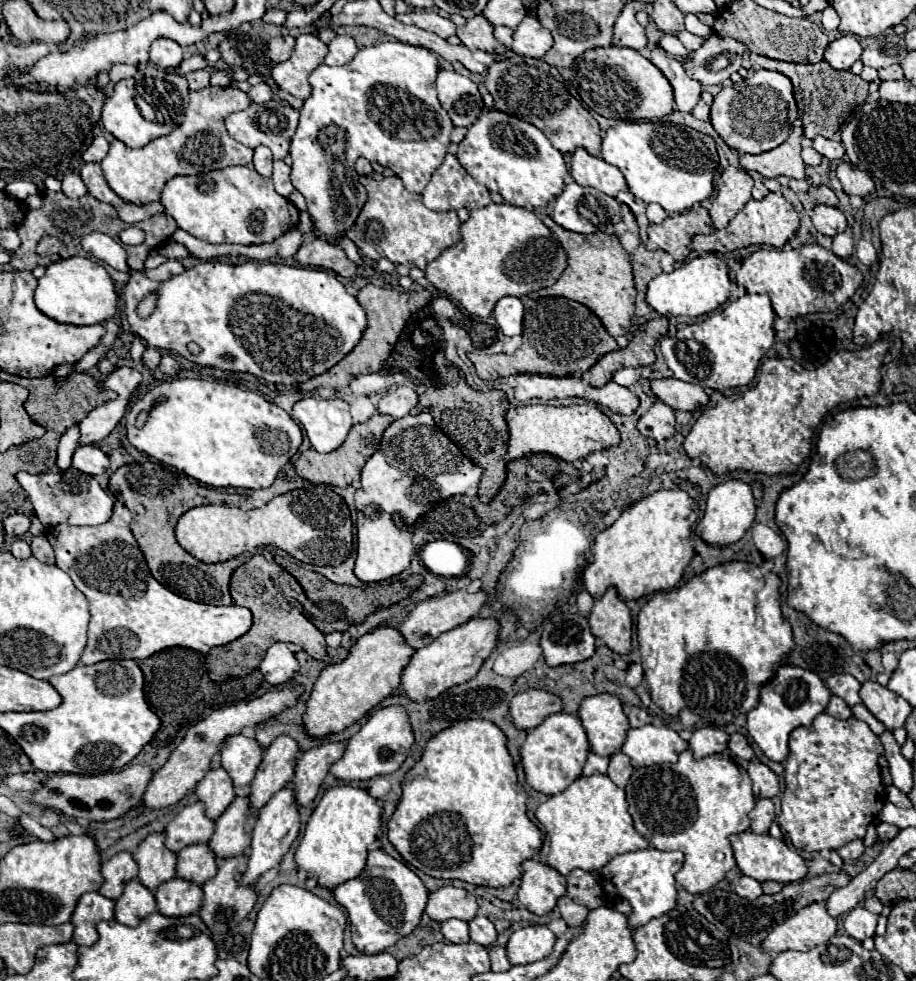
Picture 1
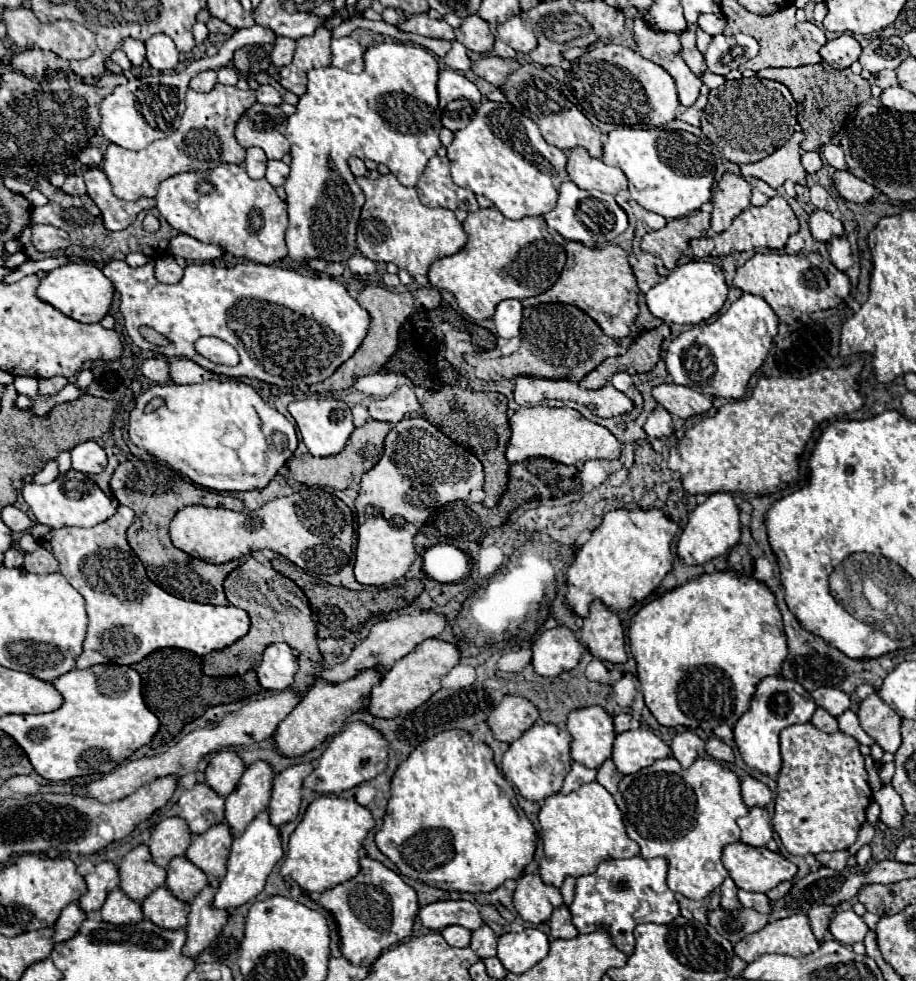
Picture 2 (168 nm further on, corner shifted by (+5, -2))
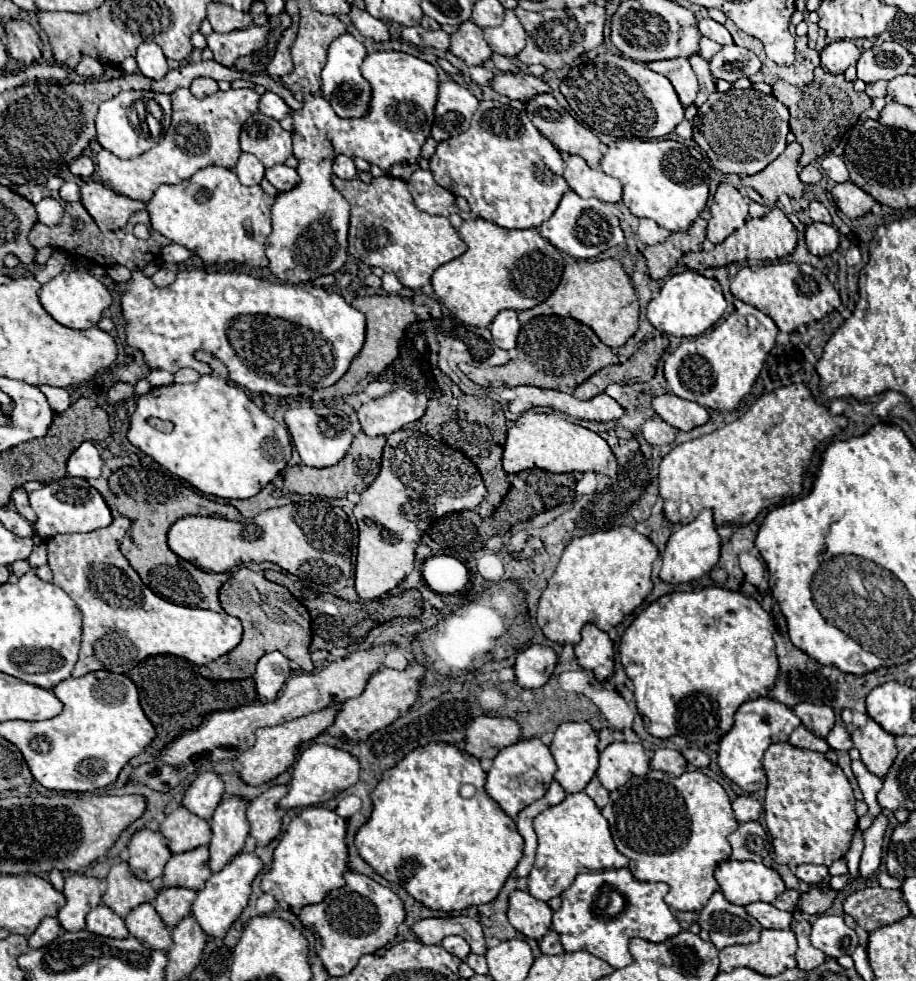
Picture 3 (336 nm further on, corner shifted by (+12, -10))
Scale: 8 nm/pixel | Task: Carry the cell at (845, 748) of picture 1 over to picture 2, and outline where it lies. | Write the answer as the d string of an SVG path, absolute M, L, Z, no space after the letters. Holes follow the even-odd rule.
M811 722L787 726L781 732L781 758L783 766L777 778L777 798L773 814L773 830L779 834L783 846L793 856L847 850L859 834L861 824L865 822L865 810L873 802L873 792L867 784L865 758L859 752L859 742L853 736L843 732L821 732Z

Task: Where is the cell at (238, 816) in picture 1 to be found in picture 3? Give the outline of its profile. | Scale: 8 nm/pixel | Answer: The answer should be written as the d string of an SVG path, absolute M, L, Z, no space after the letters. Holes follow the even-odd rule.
M200 846L182 854L172 854L162 872L162 888L182 886L198 892L200 888L204 888L204 880L208 880L210 874L208 846Z

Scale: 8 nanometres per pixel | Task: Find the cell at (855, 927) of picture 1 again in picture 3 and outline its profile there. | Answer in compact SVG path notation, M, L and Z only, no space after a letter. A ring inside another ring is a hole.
M822 914L812 924L810 942L814 948L822 950L828 958L840 958L844 954L852 954L858 946L856 932L844 924L840 916Z

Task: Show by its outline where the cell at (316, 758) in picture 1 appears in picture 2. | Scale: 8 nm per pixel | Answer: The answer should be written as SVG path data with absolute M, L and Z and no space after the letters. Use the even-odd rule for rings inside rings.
M299 762L275 776L271 804L269 804L271 824L281 826L297 818L299 806L301 806L303 780L313 772L313 768L315 766L311 762Z

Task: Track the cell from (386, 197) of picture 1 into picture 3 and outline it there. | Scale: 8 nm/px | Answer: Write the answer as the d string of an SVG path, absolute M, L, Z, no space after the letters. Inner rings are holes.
M332 176L332 184L350 204L348 252L364 264L380 266L384 272L394 272L404 286L418 290L430 284L430 278L438 266L466 252L466 244L448 218L432 216L416 208L404 180L380 176L364 184L360 178L340 180Z

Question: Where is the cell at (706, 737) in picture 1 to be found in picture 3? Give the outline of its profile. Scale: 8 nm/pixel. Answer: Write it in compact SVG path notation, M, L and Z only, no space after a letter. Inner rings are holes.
M662 748L662 750L654 752L654 756L650 760L650 768L666 772L668 776L676 778L676 776L680 776L686 770L686 760L684 760L684 756L680 756L678 750Z

